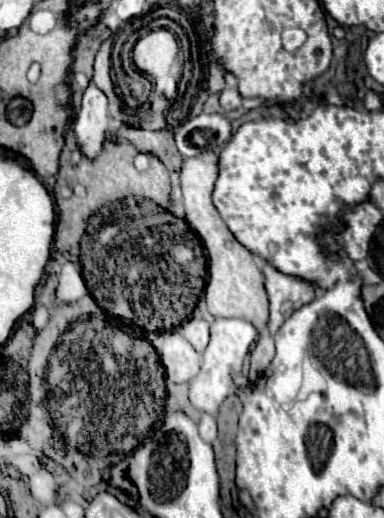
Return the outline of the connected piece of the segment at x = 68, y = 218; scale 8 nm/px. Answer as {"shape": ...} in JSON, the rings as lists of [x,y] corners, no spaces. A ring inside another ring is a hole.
{"shape":[[[111,139],[107,141],[107,153],[97,157],[93,165],[89,165],[89,157],[61,157],[57,183],[53,187],[53,199],[59,211],[53,249],[59,253],[75,253],[77,257],[79,239],[87,227],[89,215],[101,209],[105,203],[129,195],[141,195],[155,201],[163,209],[171,209],[173,205],[171,175],[165,163],[155,153],[141,153],[129,141]],[[77,177],[79,177],[79,185],[77,185]]]}

